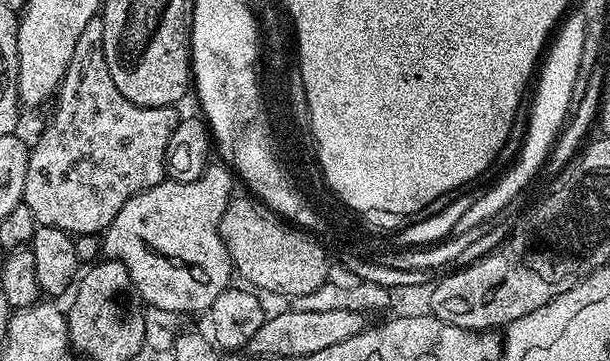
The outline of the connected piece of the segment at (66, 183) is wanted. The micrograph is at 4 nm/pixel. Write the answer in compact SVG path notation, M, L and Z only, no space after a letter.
M101 16L92 18L84 27L84 31L80 31L80 39L76 39L76 51L72 51L72 59L68 63L64 79L56 92L57 101L58 106L54 109L54 118L47 123L46 130L39 135L38 142L33 142L30 150L28 175L24 179L22 204L28 207L28 211L32 211L32 215L37 219L39 225L60 227L65 233L71 235L81 235L84 233L101 234L112 223L112 219L116 219L120 207L124 207L124 203L128 203L128 199L132 199L152 187L156 187L166 177L166 148L168 147L168 139L172 135L172 131L176 131L180 120L180 113L177 113L179 110L172 105L165 105L164 107L140 107L136 103L124 99L124 95L120 95L116 83L112 83L112 75L108 72L108 63L106 62L104 47L102 46Z

